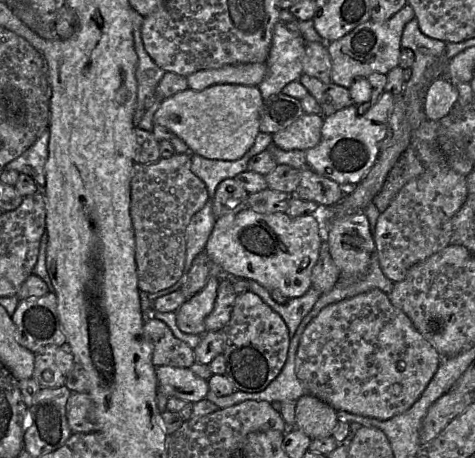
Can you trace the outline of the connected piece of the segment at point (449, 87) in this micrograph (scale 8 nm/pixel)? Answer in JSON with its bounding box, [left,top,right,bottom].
[425,77,459,121]

